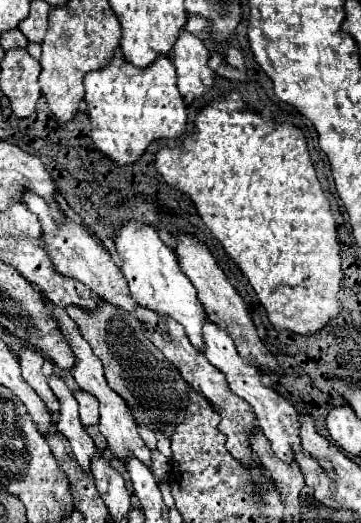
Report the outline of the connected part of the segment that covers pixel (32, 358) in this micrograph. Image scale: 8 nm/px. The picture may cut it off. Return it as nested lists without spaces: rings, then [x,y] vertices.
[[[22,346],[20,352],[18,352],[18,362],[20,362],[20,368],[22,368],[22,376],[24,380],[36,390],[36,394],[44,400],[46,408],[50,412],[58,412],[58,400],[54,396],[54,392],[50,390],[44,374],[42,374],[42,364],[44,364],[44,358],[42,354],[38,354],[36,350],[28,348],[28,346]]]

